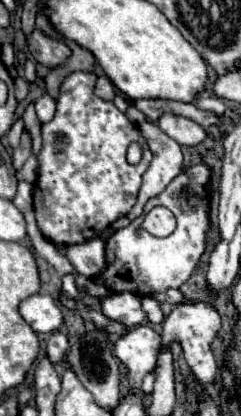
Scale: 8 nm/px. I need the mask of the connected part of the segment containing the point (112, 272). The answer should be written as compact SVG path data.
M198 164L198 166L192 166L188 168L186 172L180 172L172 182L170 186L160 194L160 196L154 196L154 206L166 206L170 210L174 210L174 216L178 220L178 226L176 230L168 236L168 238L156 238L152 236L150 232L146 232L142 228L142 222L144 222L144 216L132 220L126 228L122 230L116 230L108 242L106 242L106 256L108 256L108 268L104 268L98 276L90 278L92 284L98 284L98 286L106 286L110 294L122 294L122 292L134 292L134 294L140 294L142 298L144 296L152 296L156 292L164 292L168 288L180 288L192 274L194 266L198 264L200 256L204 254L206 250L206 234L208 234L208 200L204 198L204 186L208 182L208 166L204 164Z

